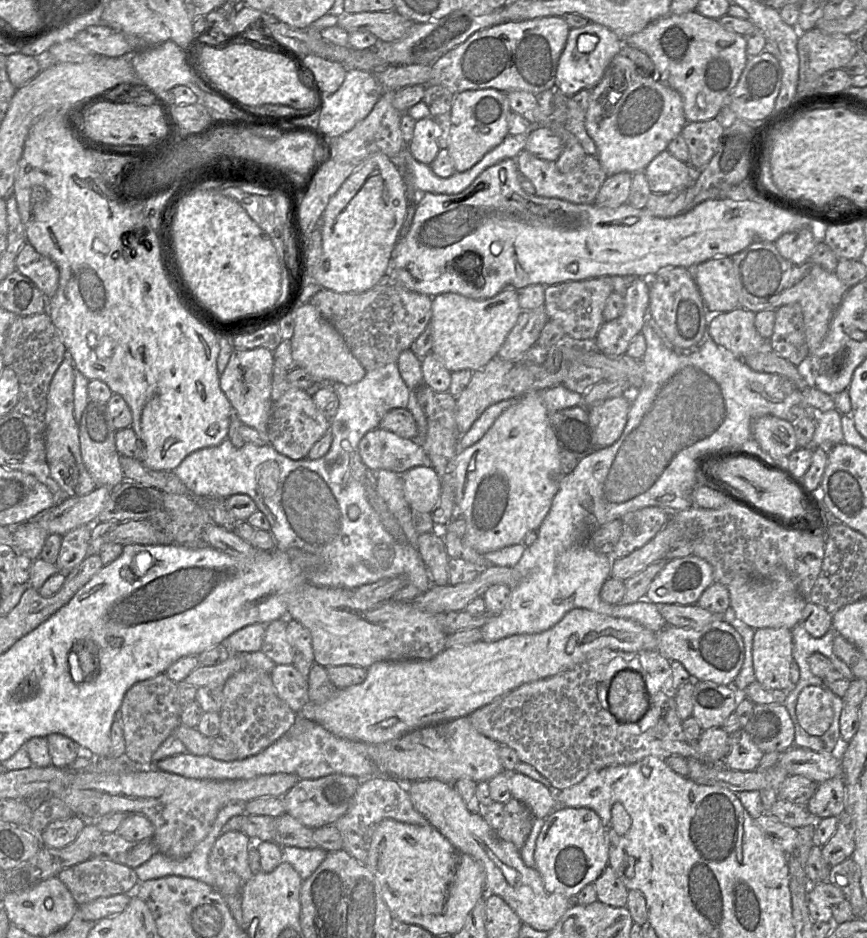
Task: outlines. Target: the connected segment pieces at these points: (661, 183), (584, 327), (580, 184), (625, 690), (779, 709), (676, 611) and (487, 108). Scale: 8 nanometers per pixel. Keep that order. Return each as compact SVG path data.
M668 150L657 155L645 168L649 188L654 194L682 190L694 180L694 171L687 162L674 157Z
M611 277L568 281L546 286L544 307L549 320L558 323L569 337L593 341L604 323L603 310L606 300L614 291Z
M526 150L519 153L515 160L519 173L530 180L539 197L557 198L574 204L593 204L600 187L607 179L598 158L592 155L586 155L569 173L561 173L556 162L541 160Z
M625 669L612 679L608 691L609 710L620 722L638 722L649 708L649 695L642 675Z
M754 704L752 715L743 729L764 753L785 752L795 746L795 727L784 704Z
M656 604L667 625L681 628L701 629L715 620L724 620L724 614L710 612L698 604Z
M493 88L466 90L454 96L447 150L456 172L471 169L483 156L498 146L508 134L511 113L507 95Z

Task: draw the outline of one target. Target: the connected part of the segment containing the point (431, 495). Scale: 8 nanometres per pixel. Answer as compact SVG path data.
M431 465L411 468L401 475L405 499L411 510L431 513L441 494L441 481Z

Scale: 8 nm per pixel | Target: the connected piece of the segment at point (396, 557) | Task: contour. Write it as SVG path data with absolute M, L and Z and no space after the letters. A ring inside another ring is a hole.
M397 362L389 363L382 367L367 371L366 375L362 380L351 385L346 385L335 381L320 381L320 382L314 382L314 384L311 387L307 388L305 391L307 392L308 395L313 396L321 387L329 387L333 389L339 398L338 410L335 416L331 419L330 430L333 435L333 440L329 448L329 451L323 457L316 460L310 460L308 458L293 460L277 452L271 445L257 446L252 443L245 443L245 445L242 448L237 448L232 444L230 439L225 439L222 443L220 443L217 446L206 447L192 452L191 454L186 456L186 458L180 463L180 465L177 468L175 468L172 472L187 486L189 491L195 496L220 497L222 499L225 499L235 494L246 494L250 496L255 502L258 510L263 512L268 518L270 523L270 532L276 541L276 547L282 550L289 548L299 548L310 554L313 554L318 558L318 566L311 569L308 572L308 581L317 587L356 589L363 585L371 584L384 578L392 578L400 576L404 577L409 584L414 585L421 592L426 592L427 590L430 589L431 586L433 586L433 584L431 582L431 576L428 574L428 571L426 569L426 566L423 562L420 553L409 542L398 541L392 535L390 535L385 530L377 513L368 502L366 493L367 484L368 481L372 479L372 473L375 472L370 472L370 470L363 463L358 449L359 442L363 438L363 436L367 432L379 427L379 424L382 418L385 416L385 414L394 408L407 408L412 413L418 427L417 440L419 440L421 443L424 443L424 438L426 436L428 428L427 416L425 415L424 411L419 405L416 396L416 389L410 389L406 385L406 383L404 382L404 380L400 375ZM351 505L357 505L360 510L359 517L356 520L350 520L348 517L348 507Z

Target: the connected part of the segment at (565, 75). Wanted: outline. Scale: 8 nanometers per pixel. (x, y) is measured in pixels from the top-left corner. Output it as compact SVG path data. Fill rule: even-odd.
M590 22L584 27L570 29L558 62L555 89L571 97L582 89L594 88L622 46L623 41L609 28L600 24Z

